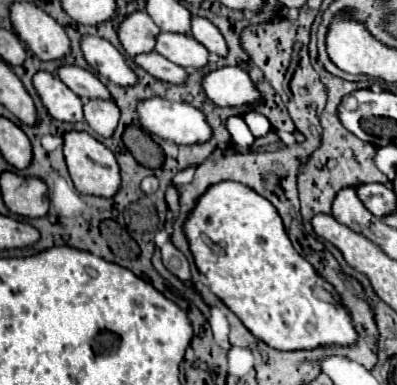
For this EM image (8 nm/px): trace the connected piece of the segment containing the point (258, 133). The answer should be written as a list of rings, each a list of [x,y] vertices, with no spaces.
[[[251,110],[251,112],[247,112],[247,114],[243,116],[243,120],[247,122],[247,126],[249,126],[249,130],[253,132],[253,136],[255,136],[255,138],[267,136],[267,132],[271,130],[271,124],[269,124],[269,120],[267,120],[265,116],[261,116],[257,110]]]

